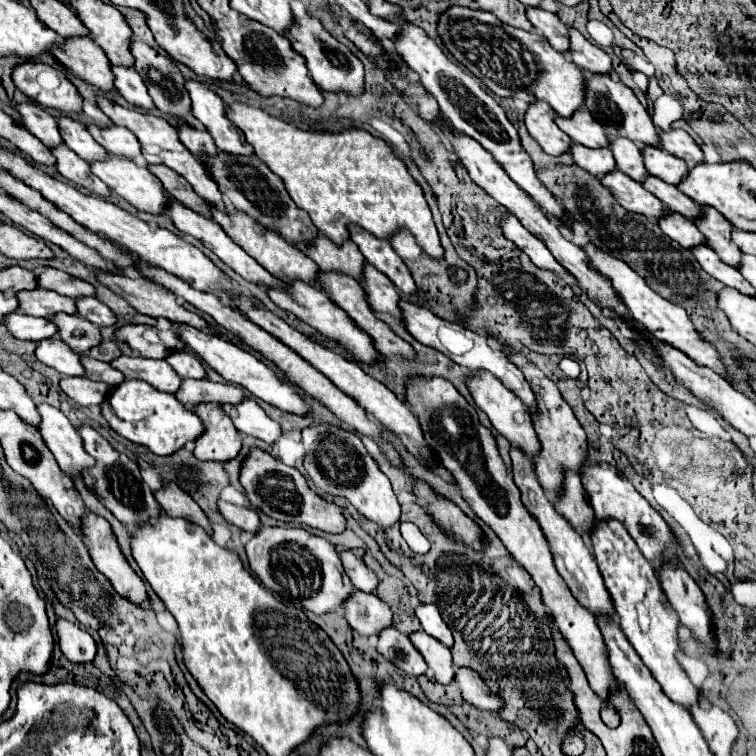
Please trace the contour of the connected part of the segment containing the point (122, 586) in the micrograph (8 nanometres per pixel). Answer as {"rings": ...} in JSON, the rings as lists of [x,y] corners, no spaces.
{"rings":[[[88,512],[86,516],[82,516],[82,536],[84,536],[86,550],[88,550],[90,558],[94,560],[94,566],[98,568],[98,572],[102,572],[102,574],[110,580],[110,584],[116,588],[116,592],[118,592],[120,596],[128,598],[128,600],[134,602],[134,604],[146,602],[146,600],[148,600],[146,586],[144,586],[142,578],[130,568],[130,564],[128,564],[126,558],[122,556],[122,552],[120,552],[120,548],[118,548],[118,542],[116,542],[116,538],[114,538],[114,534],[112,534],[110,524],[108,524],[102,516]]]}

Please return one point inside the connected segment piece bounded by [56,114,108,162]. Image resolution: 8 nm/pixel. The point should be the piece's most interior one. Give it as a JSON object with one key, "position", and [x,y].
{"position":[74,134]}

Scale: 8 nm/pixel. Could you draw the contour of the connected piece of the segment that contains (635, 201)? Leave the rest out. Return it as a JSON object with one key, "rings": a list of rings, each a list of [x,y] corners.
{"rings":[[[614,170],[608,176],[604,176],[602,184],[630,212],[638,212],[638,214],[644,214],[646,218],[654,218],[654,220],[660,220],[660,216],[670,214],[666,204],[662,204],[642,184],[638,184],[636,180],[630,180],[630,176],[622,174],[620,170]]]}

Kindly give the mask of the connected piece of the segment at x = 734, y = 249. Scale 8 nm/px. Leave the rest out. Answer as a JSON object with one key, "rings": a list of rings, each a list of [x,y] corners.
{"rings":[[[704,208],[704,216],[696,222],[700,232],[706,236],[710,248],[724,260],[738,268],[738,260],[742,260],[740,248],[732,242],[732,224],[714,208]]]}

